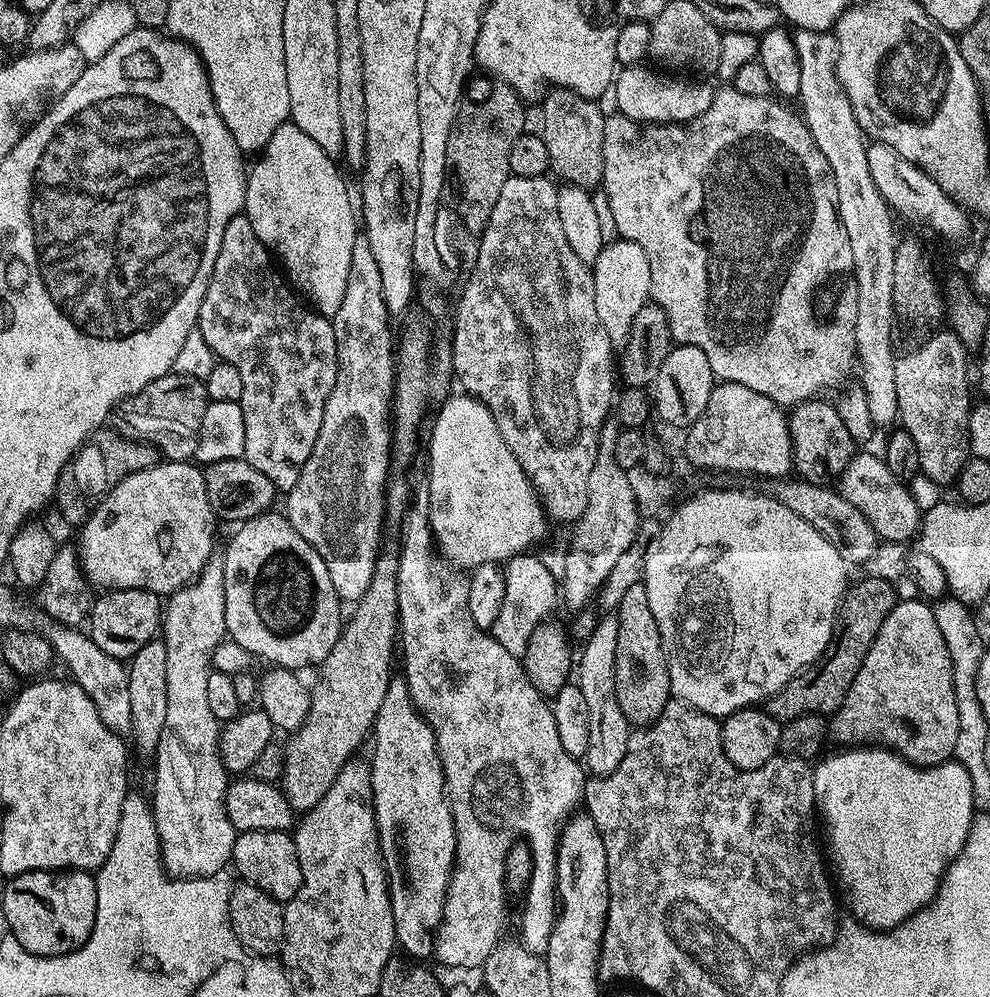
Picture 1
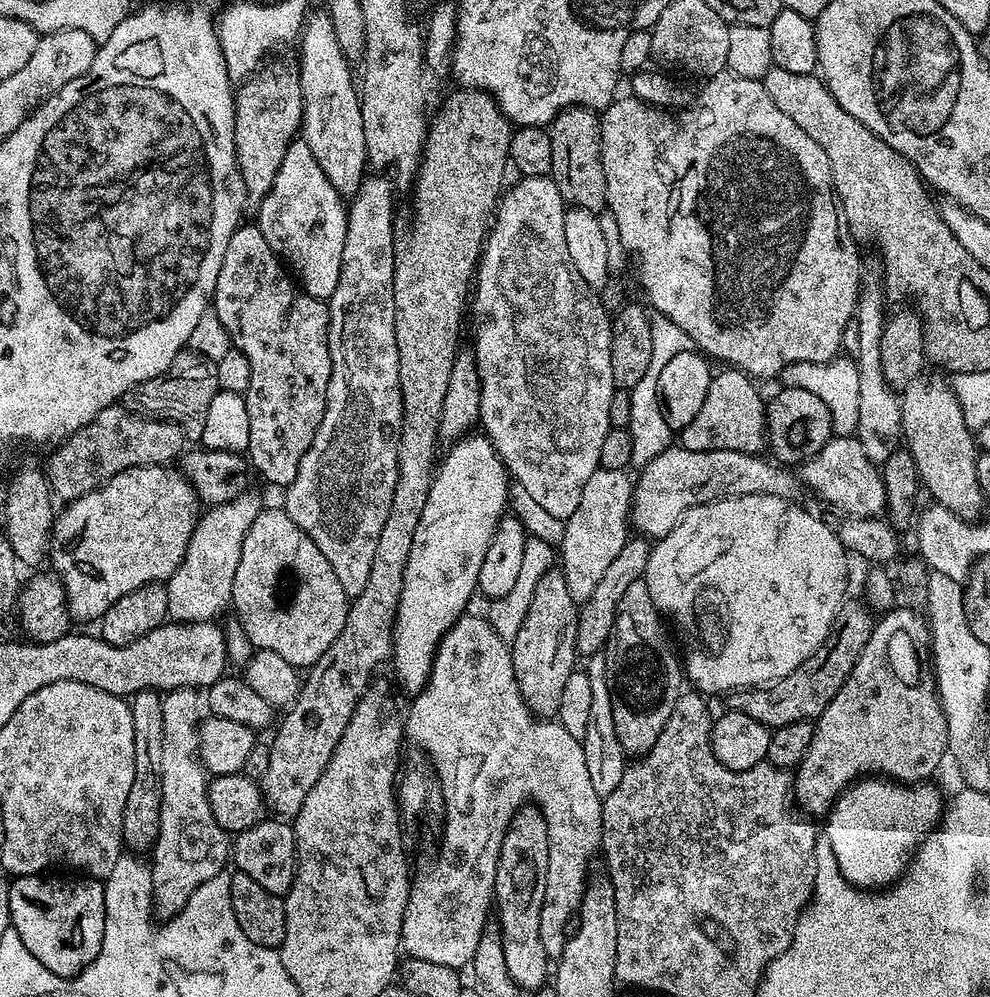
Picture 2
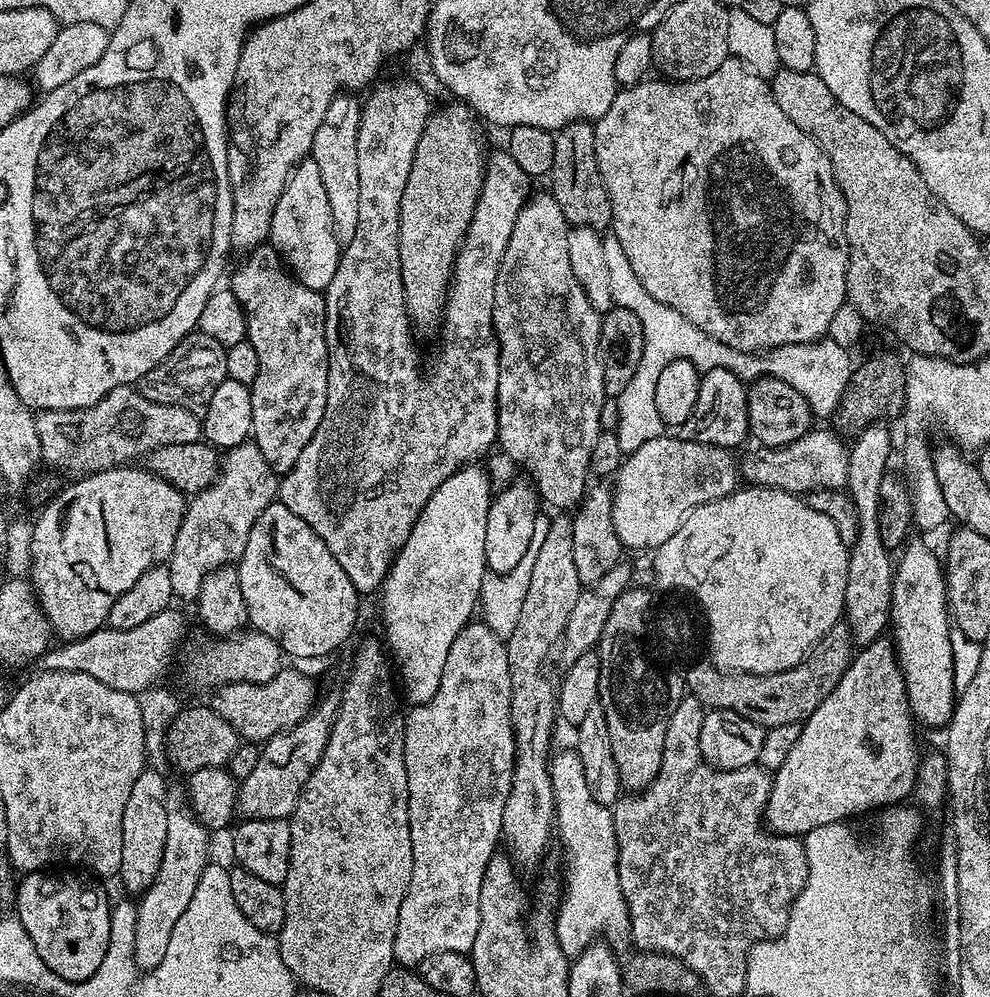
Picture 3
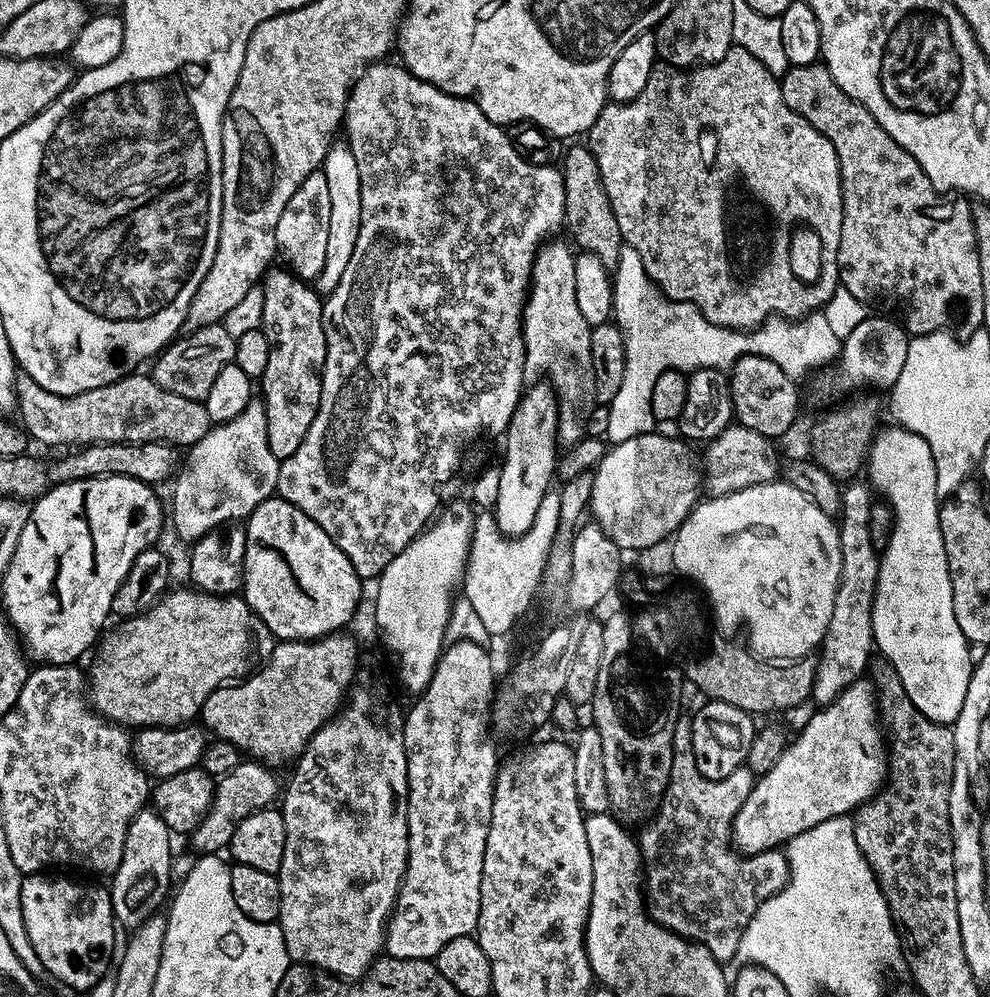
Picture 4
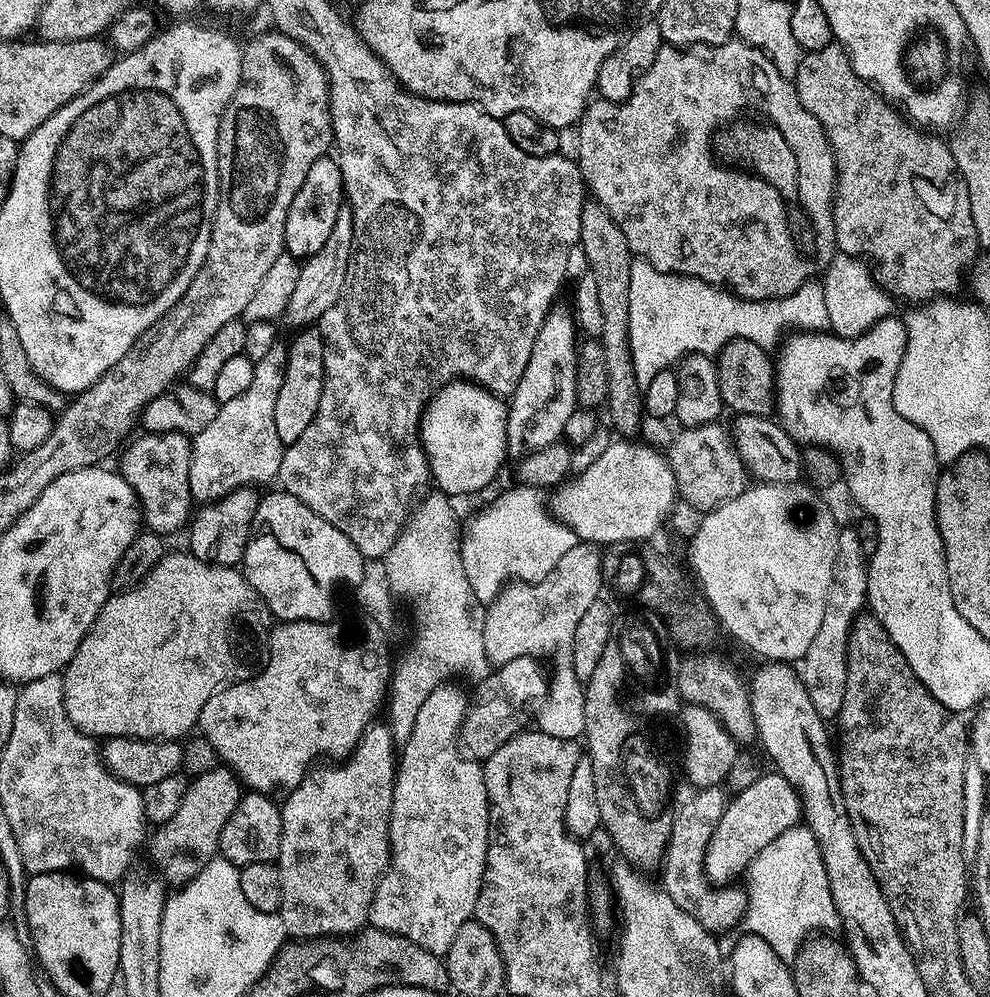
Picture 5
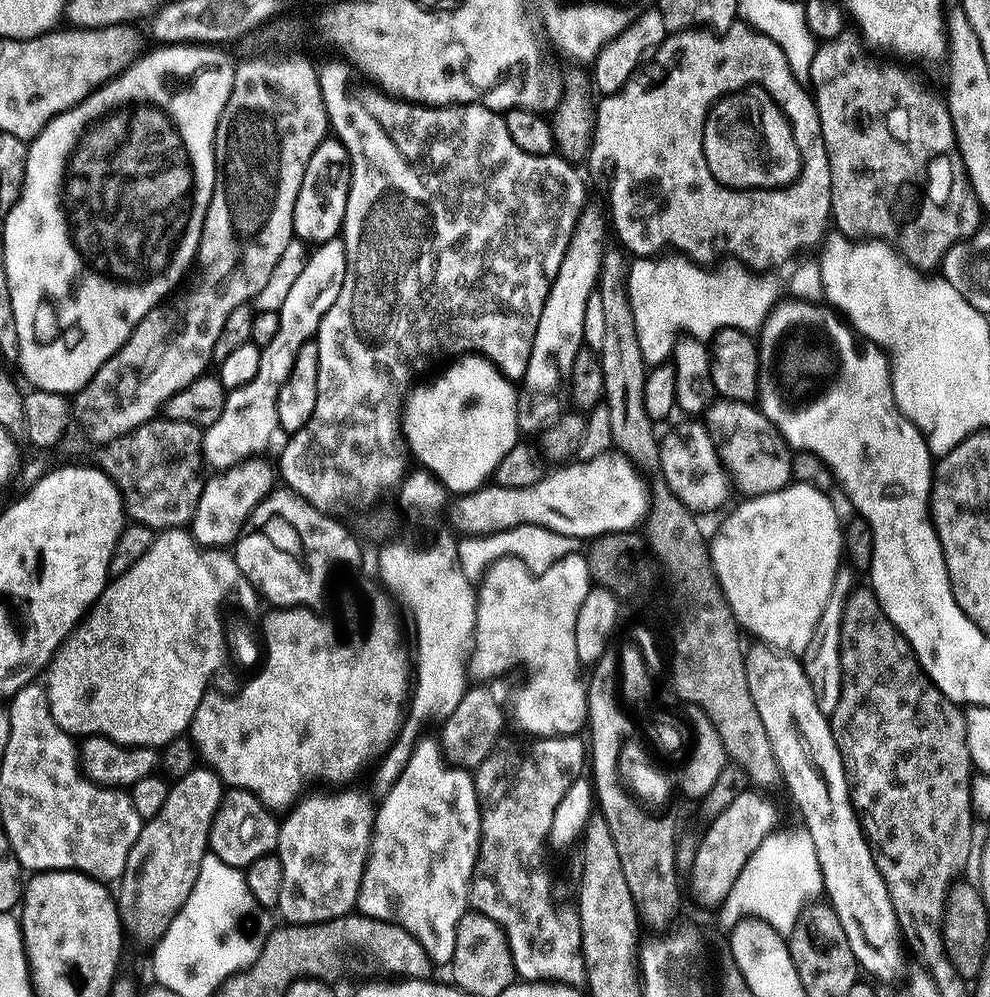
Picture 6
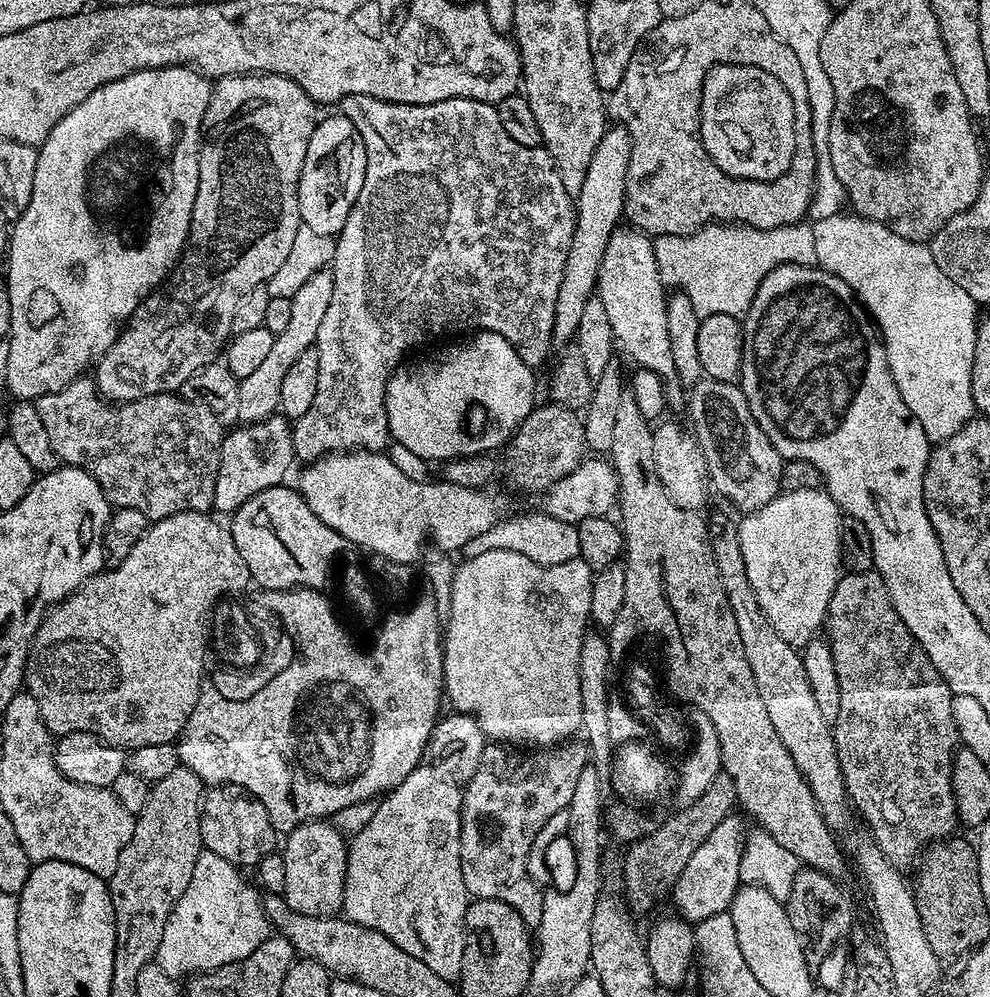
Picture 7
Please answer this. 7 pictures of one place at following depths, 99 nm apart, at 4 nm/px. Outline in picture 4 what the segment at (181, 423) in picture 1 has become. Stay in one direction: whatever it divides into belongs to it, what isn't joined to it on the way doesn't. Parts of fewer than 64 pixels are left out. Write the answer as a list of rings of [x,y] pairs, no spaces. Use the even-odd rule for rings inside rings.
[[[223,323],[207,324],[195,329],[184,345],[173,342],[151,361],[152,381],[170,394],[182,394],[182,398],[194,398],[203,402],[210,394],[214,381],[218,378],[222,366],[233,363],[236,359],[236,337],[226,330]]]

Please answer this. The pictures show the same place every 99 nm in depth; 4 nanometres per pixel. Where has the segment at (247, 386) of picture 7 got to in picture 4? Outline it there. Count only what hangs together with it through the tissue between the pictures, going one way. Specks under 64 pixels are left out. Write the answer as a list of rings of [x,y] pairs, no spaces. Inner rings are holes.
[[[344,142],[333,143],[328,149],[322,170],[326,174],[326,186],[330,189],[330,239],[326,242],[326,266],[322,266],[322,270],[316,275],[314,287],[317,292],[327,294],[336,289],[338,282],[342,282],[342,273],[346,271],[346,265],[349,264],[354,254],[354,246],[358,242],[358,230],[362,222],[362,182],[358,174],[358,162],[354,160],[354,154]],[[254,398],[246,410],[242,410],[242,414],[229,424],[209,428],[207,434],[191,445],[187,452],[188,461],[185,464],[183,461],[171,485],[172,508],[170,504],[170,524],[187,542],[198,541],[207,532],[243,521],[276,492],[280,460],[274,458],[274,453],[270,451],[263,399]]]

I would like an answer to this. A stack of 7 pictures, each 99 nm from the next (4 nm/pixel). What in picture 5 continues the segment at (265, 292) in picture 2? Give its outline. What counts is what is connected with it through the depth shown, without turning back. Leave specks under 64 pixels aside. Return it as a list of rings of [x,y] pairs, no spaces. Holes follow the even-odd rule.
[[[308,326],[293,338],[292,344],[287,345],[288,361],[284,367],[282,378],[282,390],[278,390],[278,402],[274,405],[274,430],[278,438],[286,446],[298,442],[302,438],[306,426],[314,422],[314,414],[318,414],[318,402],[322,402],[322,390],[324,389],[324,339],[315,327]]]

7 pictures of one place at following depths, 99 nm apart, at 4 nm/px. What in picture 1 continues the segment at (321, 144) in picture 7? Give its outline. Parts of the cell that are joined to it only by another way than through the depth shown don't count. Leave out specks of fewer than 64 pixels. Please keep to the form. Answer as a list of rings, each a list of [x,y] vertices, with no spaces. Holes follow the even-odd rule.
[[[291,122],[274,130],[258,159],[260,161],[253,168],[251,165],[246,176],[248,185],[244,195],[243,215],[250,218],[254,234],[258,234],[258,238],[282,268],[284,263],[283,271],[294,285],[295,291],[320,315],[331,318],[338,314],[338,306],[342,306],[342,298],[346,298],[350,262],[358,239],[358,216],[357,213],[356,216],[352,213],[354,200],[353,197],[352,200],[348,197],[348,184],[344,181],[343,174],[336,169],[337,161],[327,156],[322,146],[318,146],[318,142],[314,142],[314,138],[306,134],[306,130]]]

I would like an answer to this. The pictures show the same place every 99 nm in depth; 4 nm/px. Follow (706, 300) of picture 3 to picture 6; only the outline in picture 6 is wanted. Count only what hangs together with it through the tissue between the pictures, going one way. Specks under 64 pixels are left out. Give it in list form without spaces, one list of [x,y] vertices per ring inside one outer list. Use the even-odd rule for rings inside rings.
[[[735,22],[728,29],[717,34],[712,30],[687,30],[673,31],[665,35],[656,49],[651,53],[647,62],[641,63],[636,72],[618,90],[609,96],[600,96],[594,108],[596,124],[592,128],[592,151],[588,153],[587,163],[600,168],[604,163],[612,167],[612,185],[608,188],[607,211],[610,213],[610,228],[616,236],[625,244],[633,257],[652,258],[665,250],[672,249],[677,253],[685,254],[697,262],[708,262],[715,252],[733,252],[735,259],[753,270],[770,270],[774,264],[784,264],[795,252],[808,248],[811,244],[819,245],[823,241],[830,228],[830,217],[832,214],[832,187],[830,186],[830,158],[826,150],[826,142],[822,138],[822,122],[818,118],[816,101],[809,89],[791,72],[790,64],[786,54],[779,48],[778,43],[772,41],[766,34],[760,33],[758,29],[752,28],[745,22]],[[749,86],[759,86],[771,96],[772,101],[784,111],[787,116],[792,133],[796,139],[796,145],[800,151],[800,163],[802,165],[799,179],[804,180],[804,188],[801,186],[785,186],[782,188],[728,188],[725,184],[719,184],[710,174],[710,166],[706,166],[704,157],[704,123],[708,117],[708,110],[716,103],[717,99],[725,94],[731,94],[739,90],[747,89]]]

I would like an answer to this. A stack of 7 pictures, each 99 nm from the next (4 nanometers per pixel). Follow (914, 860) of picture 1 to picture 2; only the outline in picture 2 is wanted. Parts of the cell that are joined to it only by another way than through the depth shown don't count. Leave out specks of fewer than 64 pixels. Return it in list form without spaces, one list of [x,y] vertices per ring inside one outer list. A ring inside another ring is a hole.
[[[862,778],[845,788],[831,812],[826,817],[828,832],[826,838],[838,858],[842,874],[855,888],[865,890],[883,890],[896,883],[903,876],[917,847],[928,839],[930,833],[939,825],[946,811],[945,797],[940,797],[932,782],[902,784],[887,778]]]

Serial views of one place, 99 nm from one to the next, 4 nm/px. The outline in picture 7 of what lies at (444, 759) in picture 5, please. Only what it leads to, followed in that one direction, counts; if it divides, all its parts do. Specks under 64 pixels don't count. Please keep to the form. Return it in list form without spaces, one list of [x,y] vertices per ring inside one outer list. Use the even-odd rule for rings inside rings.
[[[421,766],[403,780],[398,787],[392,789],[381,799],[378,812],[374,818],[363,827],[362,832],[351,837],[348,846],[348,861],[346,862],[346,886],[344,887],[344,906],[342,909],[343,919],[353,920],[358,926],[366,926],[375,932],[386,934],[394,946],[406,950],[418,962],[426,962],[434,974],[443,980],[459,981],[462,972],[462,964],[465,960],[466,949],[466,929],[464,926],[464,915],[470,903],[470,897],[466,890],[466,882],[462,882],[462,862],[460,861],[460,851],[462,850],[462,810],[464,809],[464,797],[461,789],[453,781],[449,780],[443,772],[439,772],[435,766]]]

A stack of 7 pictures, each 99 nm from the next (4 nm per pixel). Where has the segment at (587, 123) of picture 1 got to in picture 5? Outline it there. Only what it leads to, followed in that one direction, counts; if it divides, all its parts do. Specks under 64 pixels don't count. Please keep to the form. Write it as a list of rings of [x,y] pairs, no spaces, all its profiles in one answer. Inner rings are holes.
[[[595,202],[585,203],[582,210],[579,247],[584,248],[584,256],[588,259],[587,271],[598,286],[598,299],[602,309],[602,334],[598,339],[604,346],[606,370],[610,373],[606,411],[608,411],[609,418],[612,419],[611,427],[617,433],[620,431],[624,435],[621,437],[632,438],[635,437],[632,435],[640,428],[640,416],[642,417],[642,386],[636,381],[636,371],[632,365],[632,355],[628,345],[630,342],[630,270],[634,263],[634,253],[628,248],[626,234],[622,234],[622,230],[618,230],[618,222],[614,222],[614,218],[610,218],[608,211]]]

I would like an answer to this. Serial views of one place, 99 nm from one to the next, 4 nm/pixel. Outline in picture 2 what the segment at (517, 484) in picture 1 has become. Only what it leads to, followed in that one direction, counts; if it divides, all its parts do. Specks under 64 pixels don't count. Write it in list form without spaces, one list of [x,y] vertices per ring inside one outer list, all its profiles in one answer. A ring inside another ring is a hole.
[[[468,434],[463,438],[457,439],[456,444],[448,453],[443,453],[442,463],[435,469],[434,479],[432,482],[432,489],[426,498],[426,506],[422,510],[422,518],[420,519],[420,530],[418,535],[414,538],[412,549],[408,555],[406,562],[406,570],[404,571],[404,581],[402,582],[402,594],[398,602],[398,610],[396,611],[396,630],[392,634],[392,655],[391,659],[396,660],[396,676],[400,679],[400,684],[405,688],[409,694],[423,692],[427,683],[428,676],[432,673],[432,663],[436,657],[436,646],[440,643],[441,638],[444,637],[445,632],[449,632],[453,624],[456,623],[458,617],[465,611],[464,608],[468,604],[468,599],[471,598],[472,592],[477,591],[476,583],[478,582],[478,570],[482,570],[482,558],[486,558],[486,550],[490,546],[492,536],[496,533],[496,523],[500,517],[505,515],[506,508],[504,508],[504,499],[508,496],[508,484],[510,485],[510,477],[500,461],[500,455],[496,453],[496,447],[492,445],[492,441],[488,439],[487,435]]]

